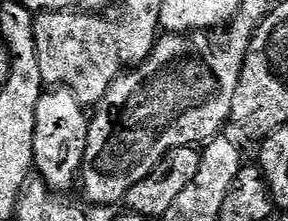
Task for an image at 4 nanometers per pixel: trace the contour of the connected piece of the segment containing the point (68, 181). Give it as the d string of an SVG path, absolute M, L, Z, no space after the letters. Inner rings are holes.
M52 87L44 91L37 104L37 130L33 132L35 172L52 192L70 193L83 170L89 142L89 112L72 88Z

